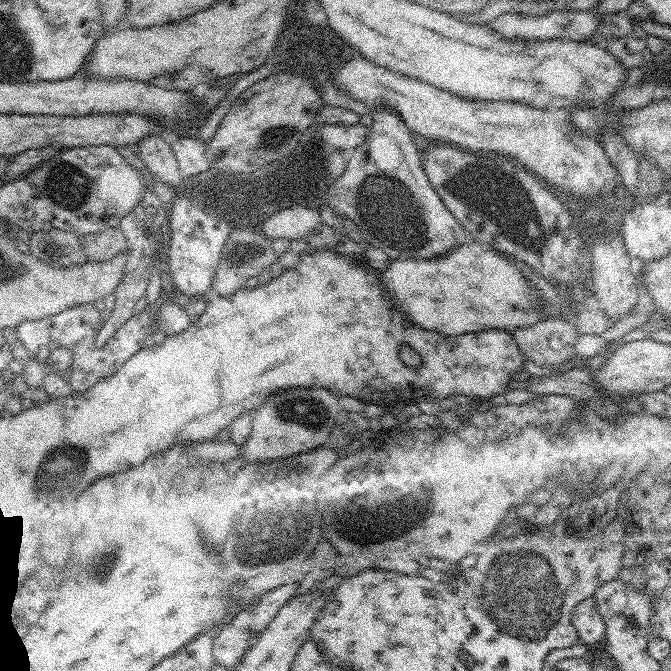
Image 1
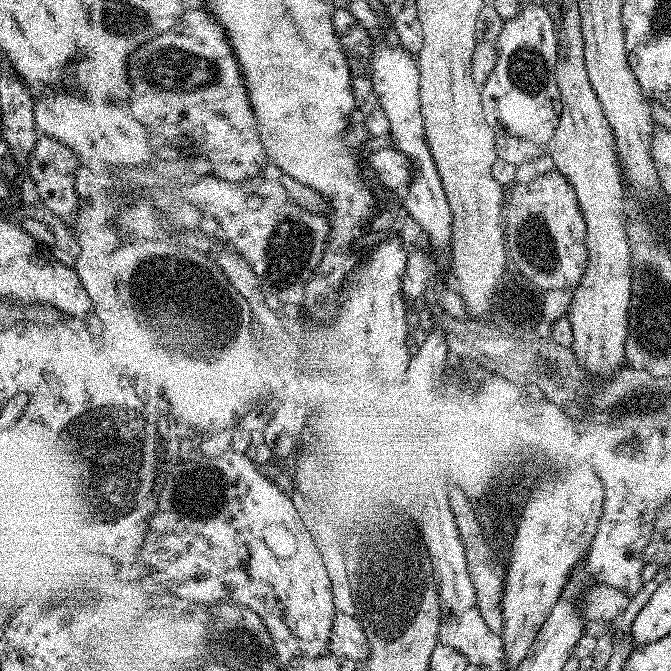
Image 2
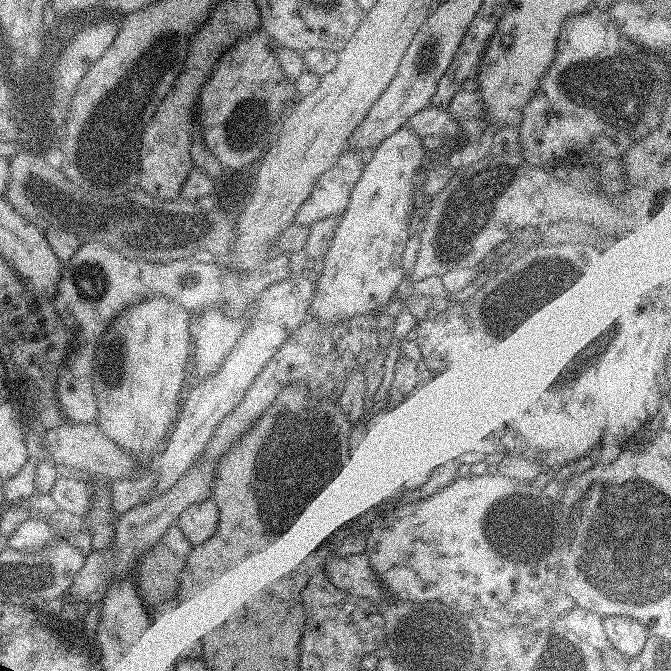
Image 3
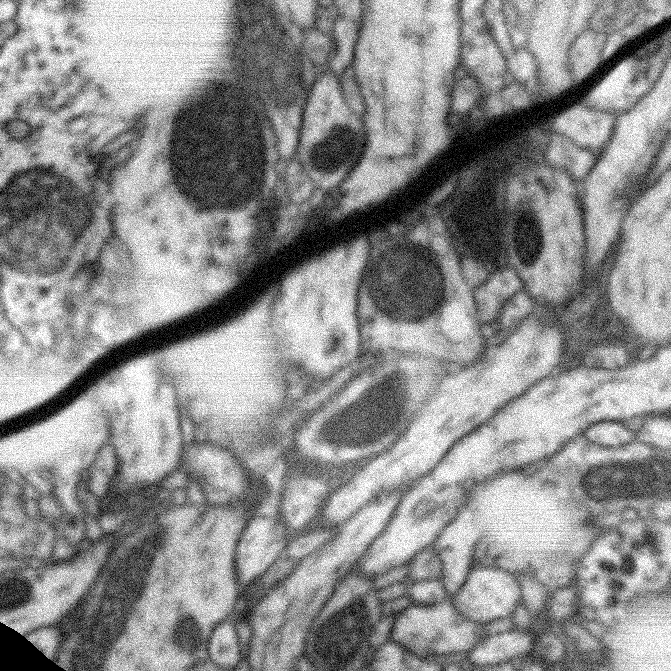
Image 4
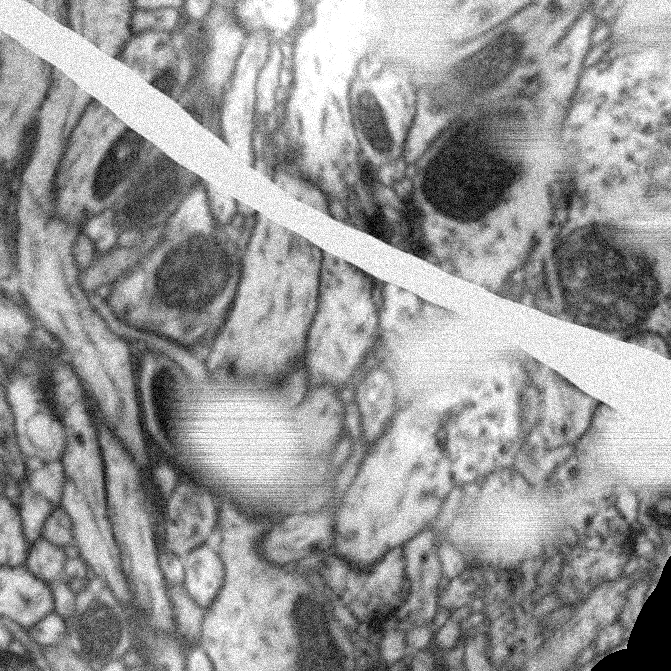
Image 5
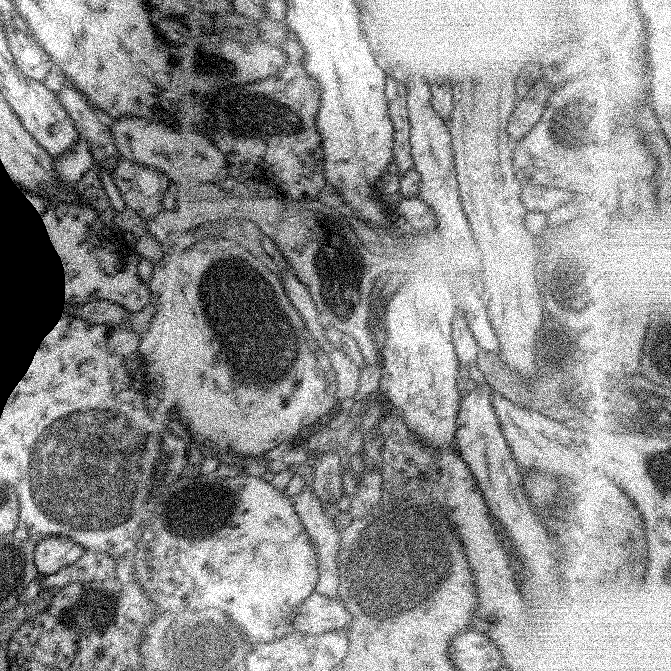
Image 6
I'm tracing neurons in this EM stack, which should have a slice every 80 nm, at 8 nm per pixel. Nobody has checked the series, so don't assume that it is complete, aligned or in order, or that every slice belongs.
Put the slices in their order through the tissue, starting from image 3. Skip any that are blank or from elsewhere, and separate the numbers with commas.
3, 6, 2, 5, 4, 1

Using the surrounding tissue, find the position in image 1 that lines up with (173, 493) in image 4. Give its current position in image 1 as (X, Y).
(658, 329)

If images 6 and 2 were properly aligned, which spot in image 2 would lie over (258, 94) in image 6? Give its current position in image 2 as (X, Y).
(165, 44)

